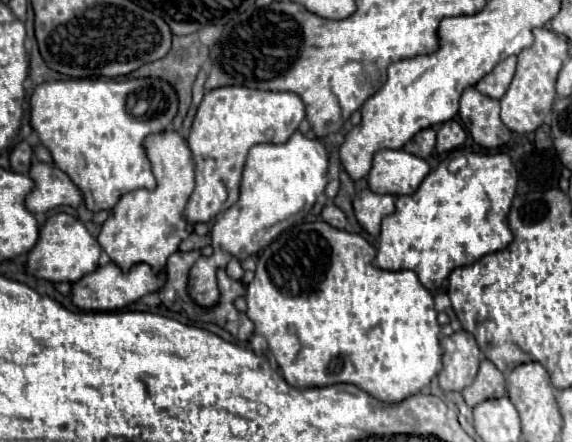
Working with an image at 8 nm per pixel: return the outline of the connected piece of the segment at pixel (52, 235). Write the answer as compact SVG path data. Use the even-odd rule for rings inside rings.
M55 213L49 219L45 219L45 223L41 225L39 241L27 253L25 271L29 275L41 277L41 279L47 279L53 283L61 283L61 281L75 283L83 275L97 269L99 253L101 253L101 247L99 247L97 239L91 237L91 233L85 229L85 225L79 219L75 219L67 213Z

